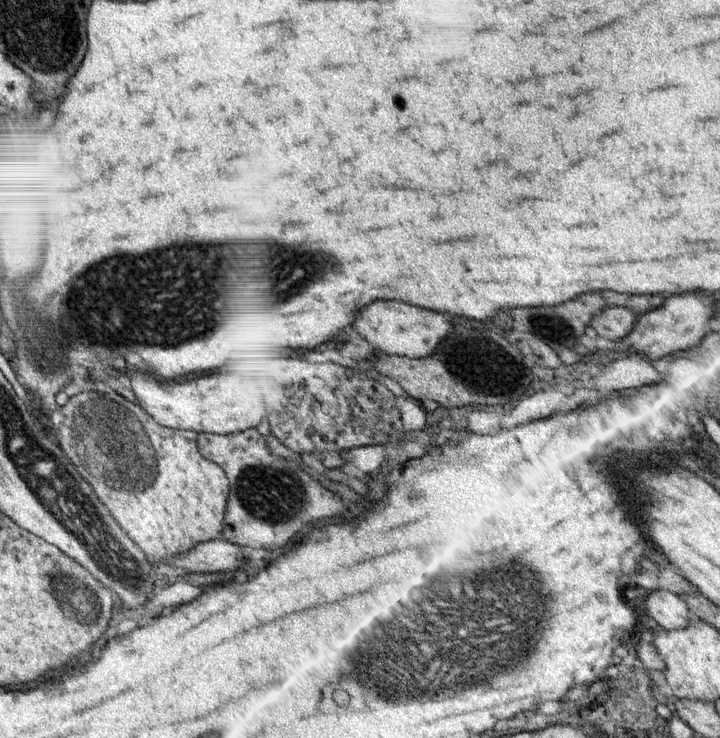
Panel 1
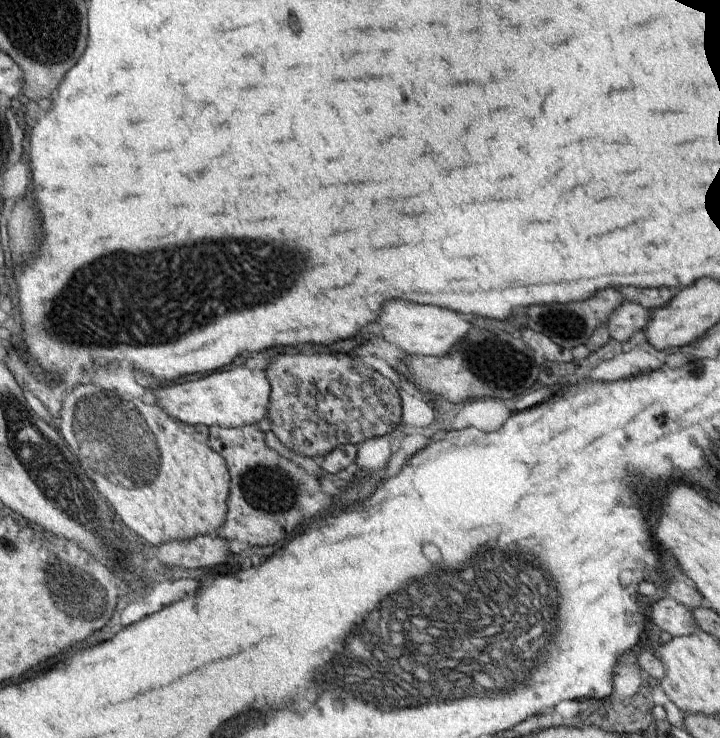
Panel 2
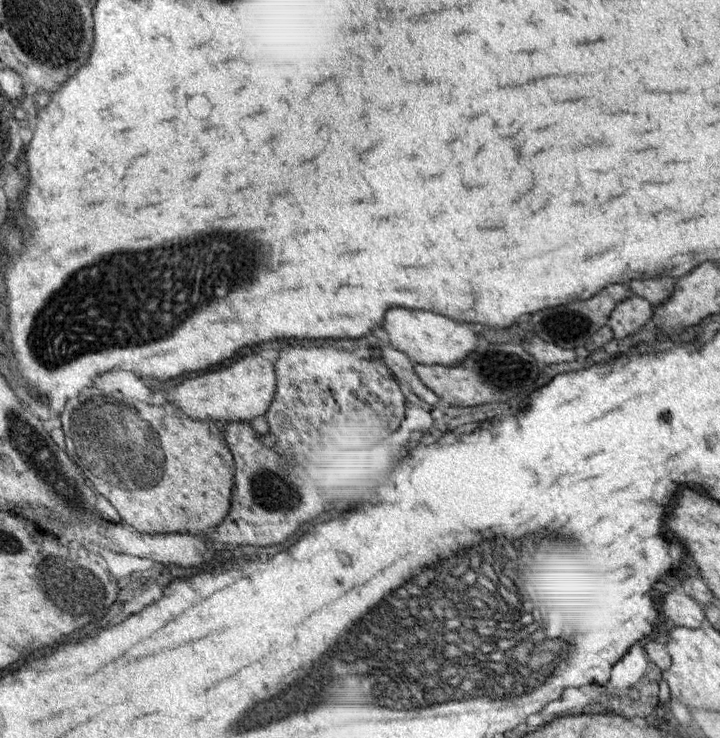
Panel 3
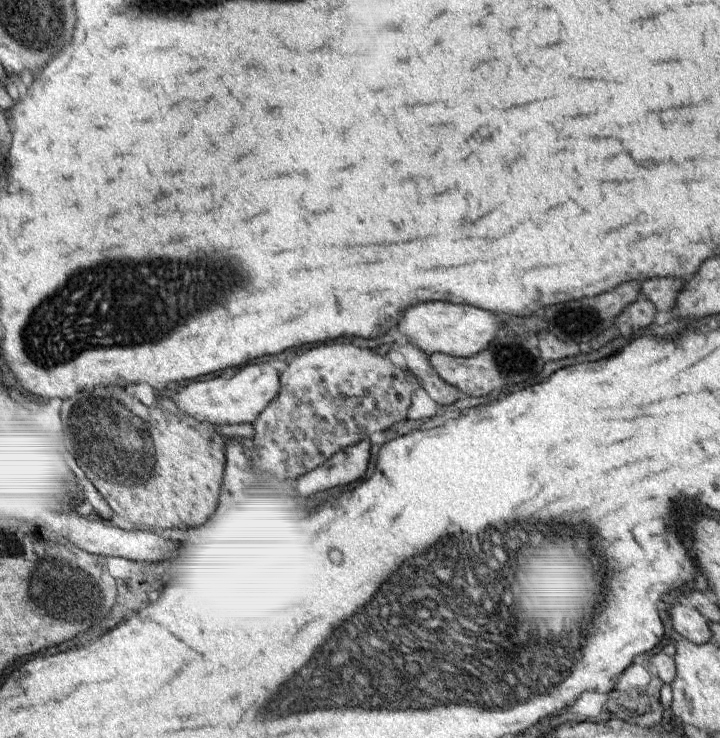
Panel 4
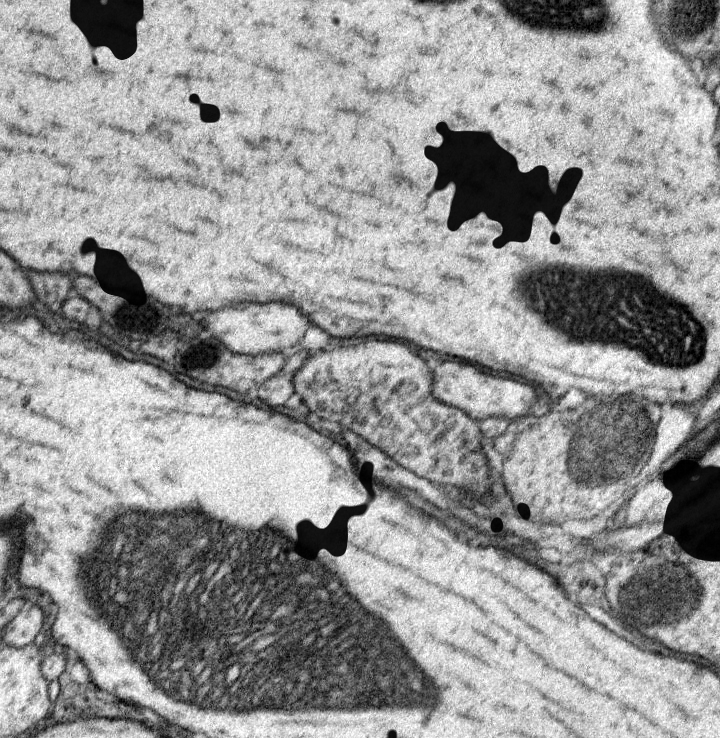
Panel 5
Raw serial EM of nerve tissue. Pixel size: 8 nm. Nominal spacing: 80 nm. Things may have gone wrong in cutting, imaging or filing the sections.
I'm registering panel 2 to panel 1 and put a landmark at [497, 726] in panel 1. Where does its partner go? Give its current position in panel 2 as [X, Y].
[492, 731]

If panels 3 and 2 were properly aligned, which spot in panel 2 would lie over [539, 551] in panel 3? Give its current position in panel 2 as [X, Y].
[534, 553]

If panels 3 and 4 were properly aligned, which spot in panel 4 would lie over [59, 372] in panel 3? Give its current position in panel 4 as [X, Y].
[59, 368]

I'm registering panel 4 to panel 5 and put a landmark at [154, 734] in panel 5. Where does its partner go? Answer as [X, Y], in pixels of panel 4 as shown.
[565, 734]

